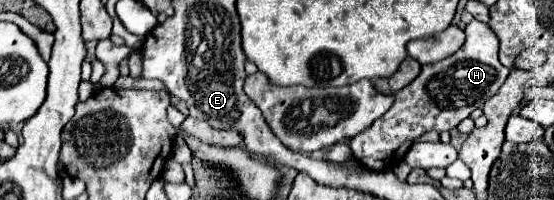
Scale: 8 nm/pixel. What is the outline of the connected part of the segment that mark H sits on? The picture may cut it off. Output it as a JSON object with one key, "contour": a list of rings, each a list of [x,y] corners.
{"contour":[[[473,19],[465,27],[465,35],[467,39],[459,51],[443,61],[423,65],[417,79],[413,79],[409,87],[397,91],[393,107],[367,131],[355,135],[349,141],[353,157],[363,167],[369,167],[371,171],[385,171],[395,167],[399,161],[403,161],[405,153],[417,137],[431,129],[439,133],[455,129],[459,121],[469,117],[477,107],[483,107],[483,103],[499,91],[509,75],[509,69],[499,63],[497,35],[487,23],[481,23],[477,19]]]}

